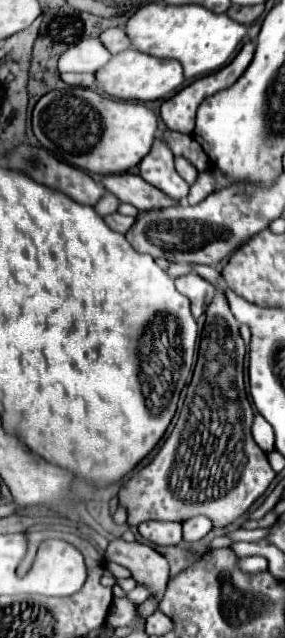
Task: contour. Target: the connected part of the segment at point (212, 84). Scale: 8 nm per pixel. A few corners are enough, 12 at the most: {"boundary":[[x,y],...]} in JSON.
{"boundary":[[255,45],[229,65],[175,93],[161,105],[171,131],[191,135],[205,97],[227,89],[249,67]]}

